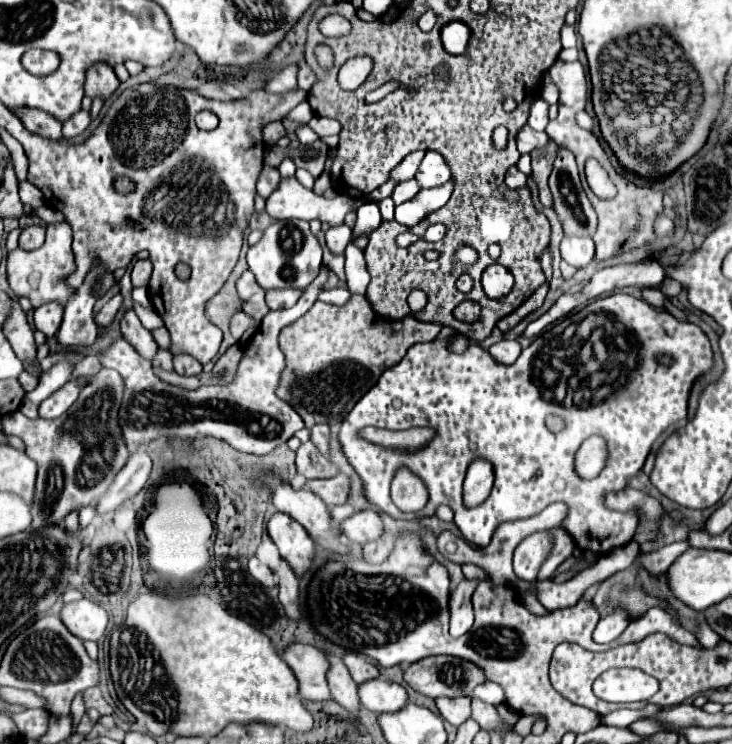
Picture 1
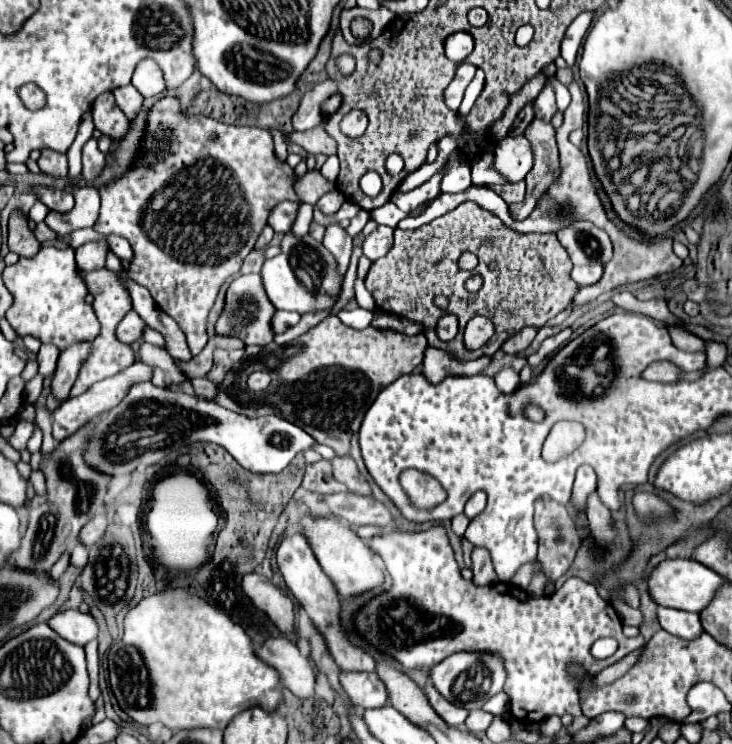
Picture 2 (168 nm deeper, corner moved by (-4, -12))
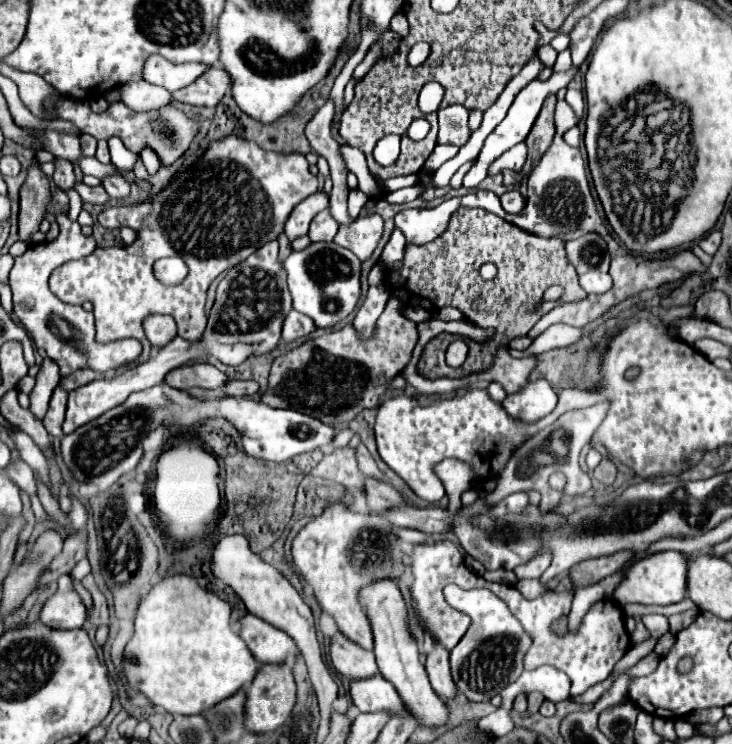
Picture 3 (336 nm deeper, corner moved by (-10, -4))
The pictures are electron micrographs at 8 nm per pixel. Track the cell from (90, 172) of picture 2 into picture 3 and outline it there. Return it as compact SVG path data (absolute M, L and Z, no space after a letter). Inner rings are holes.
M110 176L102 182L102 186L106 188L106 192L116 198L116 200L122 200L126 196L130 196L130 184L126 180L122 180L120 176Z

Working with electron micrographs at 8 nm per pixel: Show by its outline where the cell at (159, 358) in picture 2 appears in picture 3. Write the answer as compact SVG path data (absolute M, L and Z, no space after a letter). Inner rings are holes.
M196 362L192 366L180 366L166 376L166 384L176 390L198 388L222 388L228 384L228 376L208 362Z

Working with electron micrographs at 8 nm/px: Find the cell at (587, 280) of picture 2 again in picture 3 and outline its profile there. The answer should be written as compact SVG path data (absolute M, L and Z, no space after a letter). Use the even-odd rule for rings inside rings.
M588 272L580 276L580 286L588 294L604 294L612 288L612 278L610 274L604 274L604 272Z

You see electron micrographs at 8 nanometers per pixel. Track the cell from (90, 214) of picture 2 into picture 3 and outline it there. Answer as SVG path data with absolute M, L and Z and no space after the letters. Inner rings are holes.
M66 214L58 216L58 226L60 226L60 234L56 240L30 244L28 250L14 260L8 278L12 288L14 314L30 332L36 346L44 348L46 354L58 364L62 376L68 376L80 368L90 368L94 372L108 372L124 364L136 362L142 352L142 344L132 344L132 338L122 338L116 342L108 342L108 344L116 344L116 348L102 348L102 342L96 340L96 332L94 332L94 314L84 310L82 306L60 302L50 292L48 278L56 266L62 266L68 260L86 258L96 250L94 236L84 236L80 224L70 222Z

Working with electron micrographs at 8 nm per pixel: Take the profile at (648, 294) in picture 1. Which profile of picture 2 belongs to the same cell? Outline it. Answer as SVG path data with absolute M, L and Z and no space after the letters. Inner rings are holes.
M668 328L668 334L674 342L674 346L682 348L682 350L704 350L704 340L698 338L696 334L692 334L690 330L684 330L684 328Z

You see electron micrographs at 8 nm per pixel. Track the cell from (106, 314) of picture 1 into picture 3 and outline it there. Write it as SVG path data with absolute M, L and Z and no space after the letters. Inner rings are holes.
M154 314L148 316L148 320L144 320L144 332L154 346L162 348L176 336L176 322L172 320L172 316Z

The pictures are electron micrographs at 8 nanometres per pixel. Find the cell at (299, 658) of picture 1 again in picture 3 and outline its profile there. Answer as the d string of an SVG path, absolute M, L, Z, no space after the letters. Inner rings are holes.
M244 614L240 618L240 638L246 642L248 650L260 664L282 664L294 658L296 644L280 628L252 616Z

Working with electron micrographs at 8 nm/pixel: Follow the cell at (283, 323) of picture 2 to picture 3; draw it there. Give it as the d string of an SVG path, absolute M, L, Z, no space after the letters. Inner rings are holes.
M292 310L286 320L284 320L284 328L282 328L282 338L284 342L294 342L302 336L308 336L316 330L316 326L312 324L312 320L308 320L308 316Z

